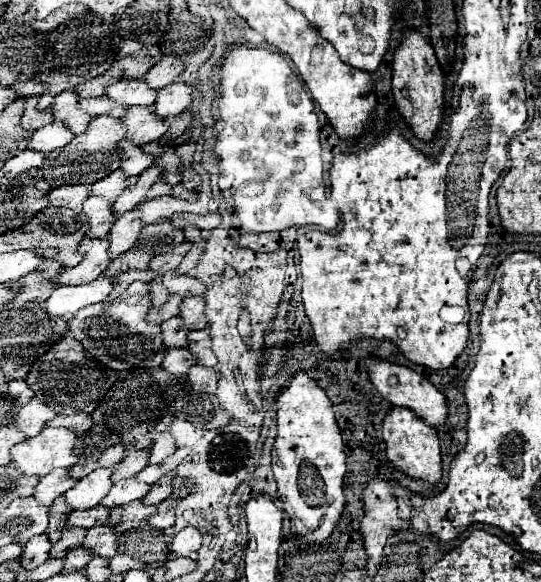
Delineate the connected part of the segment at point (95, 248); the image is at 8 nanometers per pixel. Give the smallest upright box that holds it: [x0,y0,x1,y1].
[58,237,112,285]

